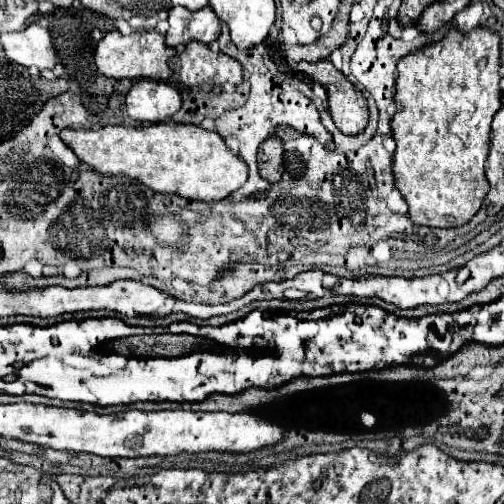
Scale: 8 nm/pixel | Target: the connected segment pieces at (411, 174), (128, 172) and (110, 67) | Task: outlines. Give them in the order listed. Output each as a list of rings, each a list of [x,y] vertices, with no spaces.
[[[452,26],[448,30],[448,34],[438,40],[438,42],[430,42],[426,44],[422,50],[418,52],[410,52],[406,56],[402,56],[398,60],[398,78],[396,78],[396,114],[392,116],[392,136],[396,138],[396,152],[394,152],[394,178],[396,178],[396,188],[402,192],[404,200],[410,206],[410,220],[414,224],[422,224],[422,226],[434,226],[434,228],[454,228],[454,226],[462,226],[466,224],[482,206],[484,196],[488,194],[490,186],[486,182],[484,176],[484,164],[488,158],[488,150],[490,150],[490,124],[494,114],[502,108],[500,102],[500,42],[502,38],[484,26],[478,26],[474,30],[470,30],[468,34],[460,32],[456,26]]]
[[[162,122],[142,128],[104,126],[100,130],[64,128],[60,138],[72,148],[80,162],[100,174],[128,176],[140,180],[154,192],[178,194],[190,200],[224,200],[236,192],[248,178],[246,162],[232,154],[218,132],[194,124]]]
[[[118,30],[108,32],[96,46],[96,68],[98,72],[102,72],[108,78],[114,80],[122,80],[122,78],[130,78],[130,80],[142,80],[142,78],[150,78],[150,80],[158,80],[158,82],[166,82],[172,76],[172,68],[170,68],[170,60],[176,56],[176,48],[170,48],[164,44],[164,36],[156,30],[134,30],[128,36],[122,36]]]

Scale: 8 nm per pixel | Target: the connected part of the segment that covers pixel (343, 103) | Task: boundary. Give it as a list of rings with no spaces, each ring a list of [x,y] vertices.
[[[330,60],[320,62],[300,62],[298,70],[310,76],[314,82],[320,82],[328,90],[328,110],[334,124],[348,136],[360,134],[368,124],[368,104],[362,92],[334,68]]]

